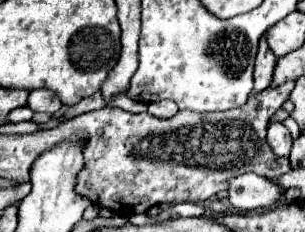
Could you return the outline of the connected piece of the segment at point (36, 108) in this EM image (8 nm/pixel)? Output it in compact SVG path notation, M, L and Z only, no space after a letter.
M45 88L31 90L27 106L33 112L47 112L47 114L55 114L55 112L59 112L63 108L63 104L59 102L59 98L51 90L45 90Z

